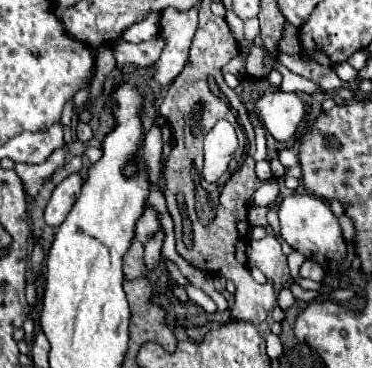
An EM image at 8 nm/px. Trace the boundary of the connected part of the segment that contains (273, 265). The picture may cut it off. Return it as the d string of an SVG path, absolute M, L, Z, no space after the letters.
M274 235L264 239L250 239L246 247L246 255L256 267L266 275L266 279L274 285L286 285L290 279L290 269L286 263L286 255Z

